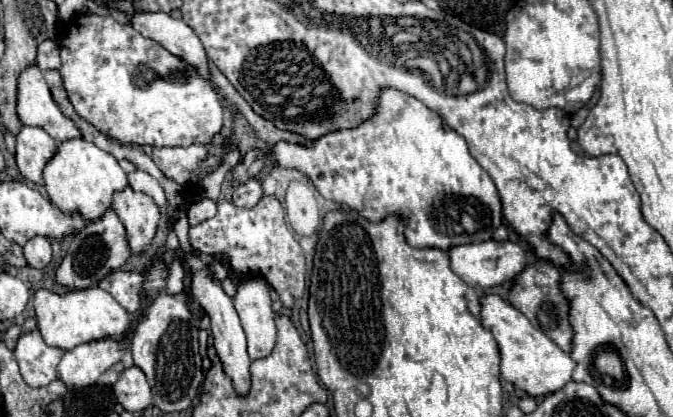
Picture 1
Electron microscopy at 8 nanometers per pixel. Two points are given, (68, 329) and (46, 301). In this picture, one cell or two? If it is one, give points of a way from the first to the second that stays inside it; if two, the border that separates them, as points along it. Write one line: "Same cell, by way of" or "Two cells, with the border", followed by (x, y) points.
Same cell, by way of (60, 315)

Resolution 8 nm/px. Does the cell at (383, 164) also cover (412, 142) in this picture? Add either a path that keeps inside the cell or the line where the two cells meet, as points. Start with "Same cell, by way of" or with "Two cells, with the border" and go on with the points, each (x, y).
Same cell, by way of (394, 153)

